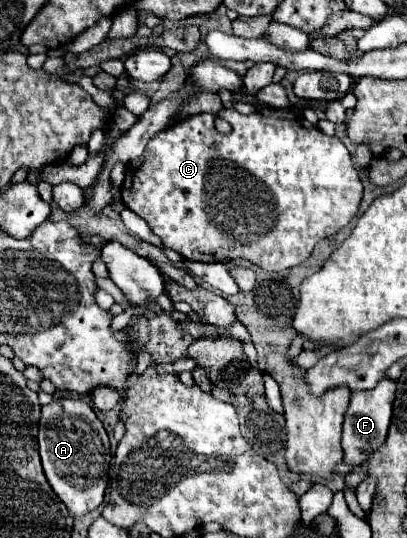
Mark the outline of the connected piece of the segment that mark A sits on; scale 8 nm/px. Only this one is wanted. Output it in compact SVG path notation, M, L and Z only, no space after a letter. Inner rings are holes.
M58 399L42 407L38 447L46 479L72 515L86 515L104 501L110 469L108 435L94 409L82 399Z

